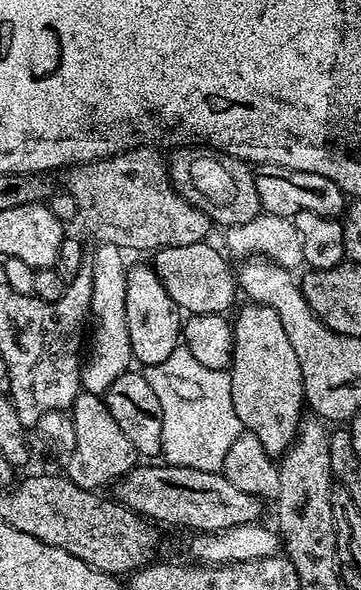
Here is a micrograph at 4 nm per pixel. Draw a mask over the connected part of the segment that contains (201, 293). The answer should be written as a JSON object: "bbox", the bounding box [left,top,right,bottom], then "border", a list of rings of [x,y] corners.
{"bbox":[154,240,238,315],"border":[[[202,240],[190,247],[170,247],[155,250],[154,253],[154,272],[160,277],[176,308],[188,315],[227,314],[232,300],[238,297],[237,274],[228,266],[227,259],[223,257],[225,254],[208,244],[207,240]]]}

